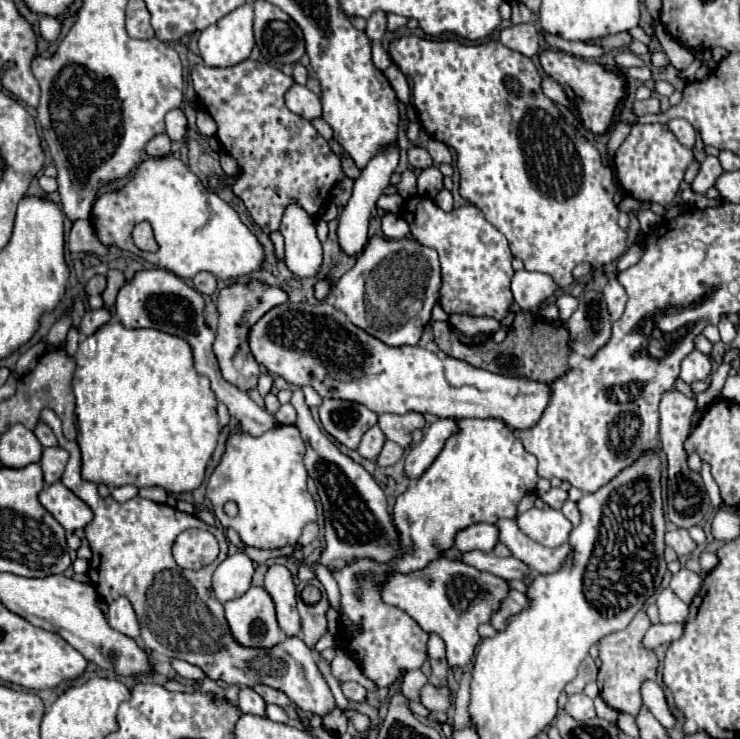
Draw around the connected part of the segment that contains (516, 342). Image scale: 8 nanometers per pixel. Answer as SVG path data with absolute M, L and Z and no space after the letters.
M516 302L510 306L510 312L514 312L512 330L508 332L506 340L500 344L496 344L492 336L484 336L484 334L476 334L468 338L460 330L454 330L454 326L450 326L448 322L432 322L434 342L444 354L496 374L514 374L514 376L522 374L540 382L554 382L560 376L564 376L568 370L568 354L570 354L570 336L566 334L566 328L562 324L556 326L536 320L532 312L520 310Z

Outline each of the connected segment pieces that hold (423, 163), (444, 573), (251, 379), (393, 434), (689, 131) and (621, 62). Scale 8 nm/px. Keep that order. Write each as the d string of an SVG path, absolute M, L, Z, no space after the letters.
M410 144L410 148L408 148L408 162L416 170L424 170L424 168L432 166L432 158L430 158L428 150L424 146L414 146L414 144Z
M440 556L422 570L408 574L390 572L380 588L380 596L386 604L400 608L414 618L422 630L436 632L446 644L448 664L456 668L466 666L474 656L474 648L480 642L478 626L490 622L490 614L494 612L494 606L506 598L506 590L510 590L506 580Z
M258 282L250 284L232 284L224 288L218 296L218 328L216 328L216 342L214 342L214 354L218 358L222 376L226 382L234 384L240 390L252 390L258 384L260 368L254 356L248 350L248 332L266 310L282 304L288 300L288 294L280 288L270 288L270 286L260 286Z
M406 412L402 416L398 414L380 414L378 426L386 434L388 440L398 442L402 448L408 448L412 444L412 432L416 428L424 428L426 420L418 412Z
M672 118L668 120L668 128L674 132L674 136L688 148L694 146L694 140L696 140L696 132L694 128L690 126L690 122L686 122L684 118Z
M618 52L616 56L614 56L614 60L616 60L616 64L620 66L620 68L632 68L632 66L644 66L644 62L636 56L636 54L632 54L632 52Z

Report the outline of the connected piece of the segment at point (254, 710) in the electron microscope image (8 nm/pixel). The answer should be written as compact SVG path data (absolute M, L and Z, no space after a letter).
M242 688L242 690L240 690L238 706L240 706L242 712L246 712L246 714L266 716L266 702L264 702L262 696L258 696L252 688Z

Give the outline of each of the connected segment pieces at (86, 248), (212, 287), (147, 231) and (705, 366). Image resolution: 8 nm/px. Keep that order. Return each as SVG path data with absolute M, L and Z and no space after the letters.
M78 220L72 224L68 248L70 248L70 252L94 252L98 256L108 254L108 248L98 240L98 236L88 220Z
M200 272L192 278L192 284L194 288L200 292L200 294L206 294L206 296L212 296L216 292L216 286L218 286L218 280L214 274L210 272Z
M142 222L134 228L134 242L154 242L152 226L148 222Z
M692 350L684 360L682 360L682 372L680 378L684 382L696 382L696 380L706 380L712 372L712 356L700 352L700 350Z

